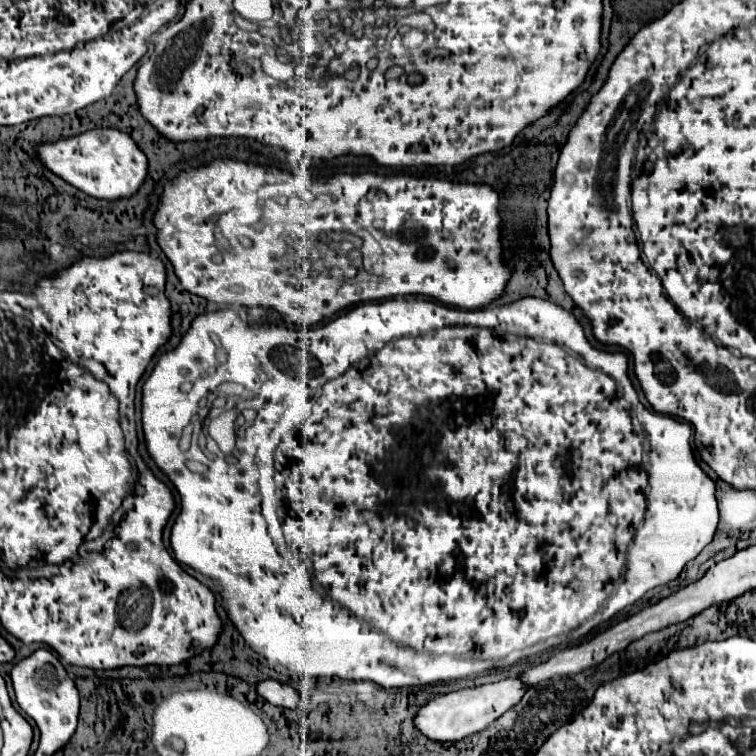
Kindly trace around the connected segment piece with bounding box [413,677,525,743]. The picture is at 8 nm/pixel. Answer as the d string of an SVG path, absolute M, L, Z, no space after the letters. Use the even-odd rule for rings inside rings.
M519 677L481 685L475 689L451 691L451 693L445 693L445 695L439 695L439 697L433 697L431 701L427 701L417 711L413 723L431 741L439 741L439 743L461 741L469 735L489 727L497 717L501 717L505 711L509 711L523 697L523 693L525 693L525 689L523 689L523 683L519 681Z

